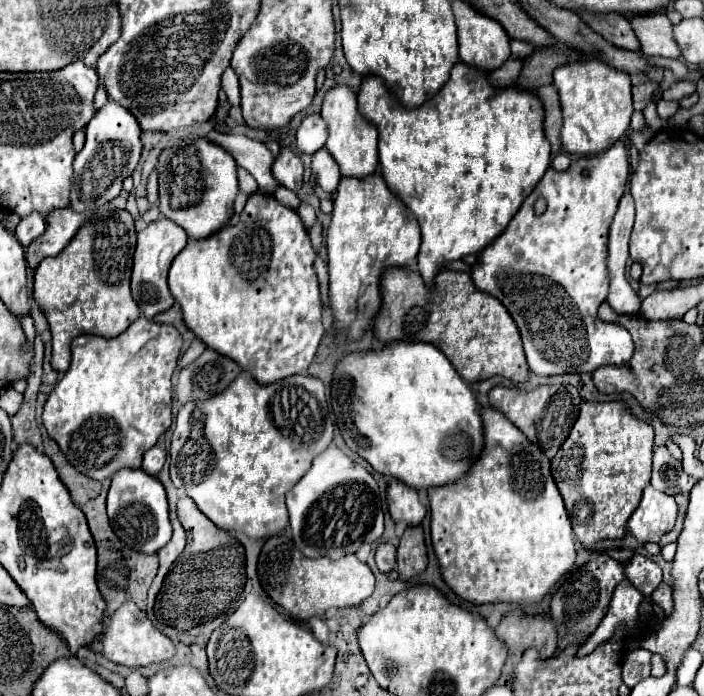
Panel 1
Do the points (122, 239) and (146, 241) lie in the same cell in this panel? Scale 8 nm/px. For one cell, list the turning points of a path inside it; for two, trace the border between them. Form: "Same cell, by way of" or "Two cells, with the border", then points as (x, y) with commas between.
Two cells, with the border (136, 232), (136, 247), (130, 288), (132, 291), (133, 299), (137, 302), (137, 305), (139, 305), (139, 307), (142, 309), (142, 316)

